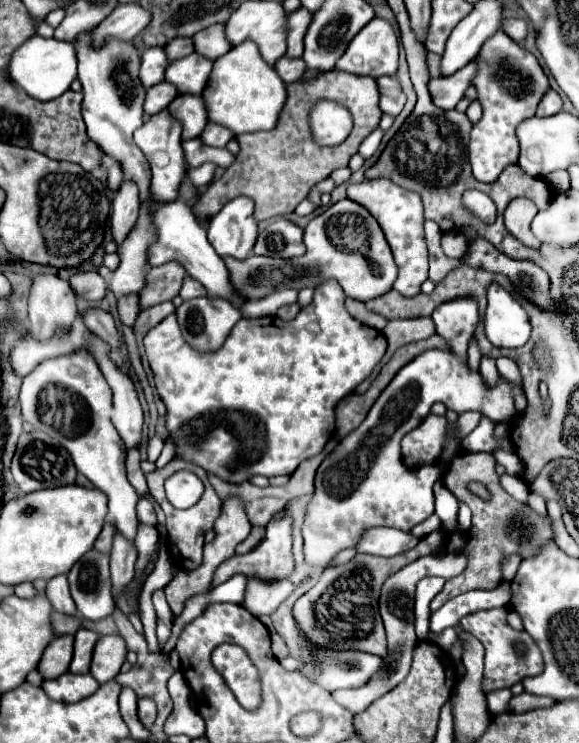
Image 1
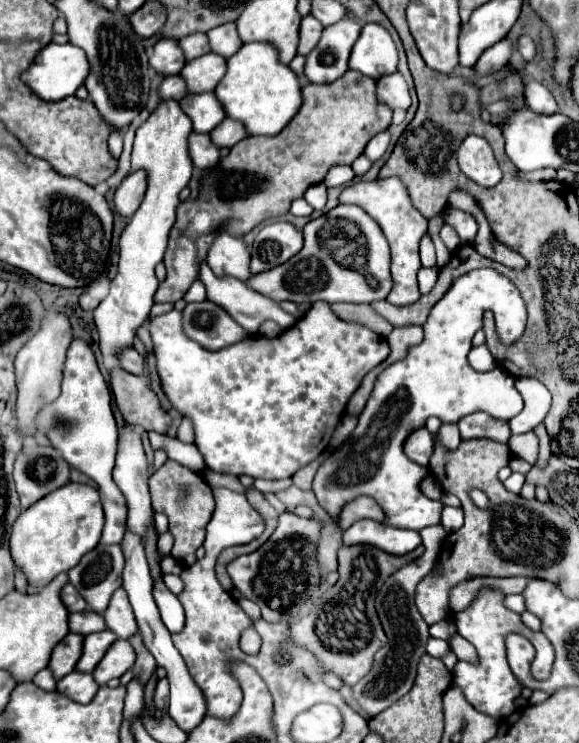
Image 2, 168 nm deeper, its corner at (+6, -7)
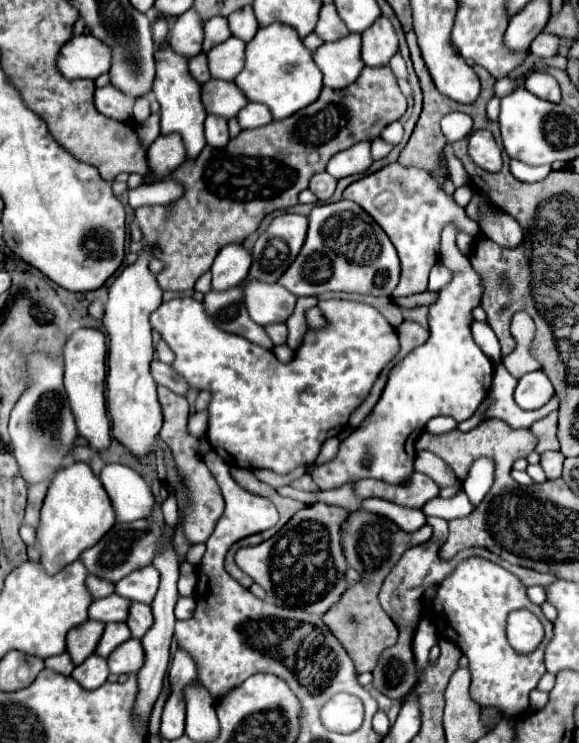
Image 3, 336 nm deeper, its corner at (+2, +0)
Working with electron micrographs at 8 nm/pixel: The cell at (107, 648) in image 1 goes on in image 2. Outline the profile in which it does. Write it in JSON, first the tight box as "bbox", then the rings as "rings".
{"bbox":[93,640,135,686],"rings":[[[117,640],[109,652],[105,652],[101,664],[97,664],[93,678],[99,686],[105,686],[113,678],[121,678],[135,664],[135,650],[127,640]]]}

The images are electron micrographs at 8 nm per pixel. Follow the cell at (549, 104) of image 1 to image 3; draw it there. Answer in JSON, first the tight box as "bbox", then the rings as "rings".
{"bbox":[525,71,561,103],"rings":[[[535,71],[531,75],[527,75],[525,81],[525,89],[531,91],[533,95],[551,101],[551,103],[559,103],[561,101],[561,91],[559,91],[559,83],[555,81],[555,77],[551,77],[549,73],[543,71]]]}

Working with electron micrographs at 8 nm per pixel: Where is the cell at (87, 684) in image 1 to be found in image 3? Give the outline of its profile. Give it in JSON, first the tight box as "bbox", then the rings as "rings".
{"bbox":[71,653,109,689],"rings":[[[93,653],[89,659],[77,665],[71,675],[83,685],[83,689],[97,689],[107,681],[107,675],[109,675],[107,659],[97,657],[97,653]]]}

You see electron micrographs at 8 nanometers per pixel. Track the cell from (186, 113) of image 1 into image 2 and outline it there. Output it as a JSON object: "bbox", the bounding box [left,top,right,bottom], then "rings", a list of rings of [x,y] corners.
{"bbox":[179,92,225,134],"rings":[[[213,92],[189,94],[181,98],[179,104],[181,104],[181,110],[191,118],[193,132],[209,134],[225,118],[225,112]]]}

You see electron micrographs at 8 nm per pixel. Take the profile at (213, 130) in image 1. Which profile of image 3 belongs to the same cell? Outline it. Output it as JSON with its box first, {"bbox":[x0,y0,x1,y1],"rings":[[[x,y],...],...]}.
{"bbox":[237,103,273,129],"rings":[[[249,103],[247,107],[243,107],[239,111],[237,117],[239,117],[241,129],[255,129],[255,127],[261,127],[261,125],[267,125],[273,121],[269,107],[261,105],[261,103]]]}

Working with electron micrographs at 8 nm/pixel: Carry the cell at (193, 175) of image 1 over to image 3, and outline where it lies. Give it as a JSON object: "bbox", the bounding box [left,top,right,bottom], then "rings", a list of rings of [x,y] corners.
{"bbox":[129,181,183,209],"rings":[[[159,181],[159,183],[141,183],[137,189],[129,191],[129,205],[133,209],[143,205],[169,205],[183,195],[183,187],[175,181]]]}

